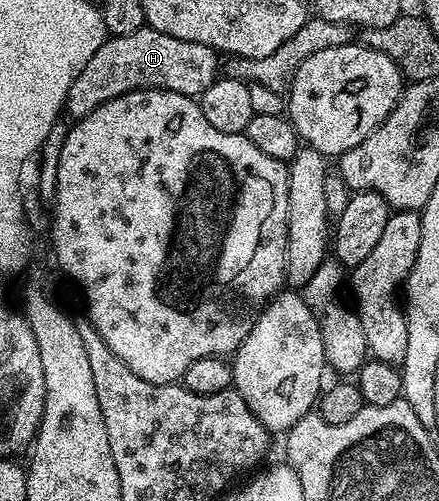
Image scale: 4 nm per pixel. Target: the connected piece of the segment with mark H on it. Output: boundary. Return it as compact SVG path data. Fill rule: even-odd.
M144 27L133 35L108 36L93 59L81 67L81 75L73 79L67 92L66 112L78 119L89 115L101 103L117 99L138 89L168 89L186 97L200 97L221 73L220 54L205 43L189 43L189 39L173 39L161 31Z

